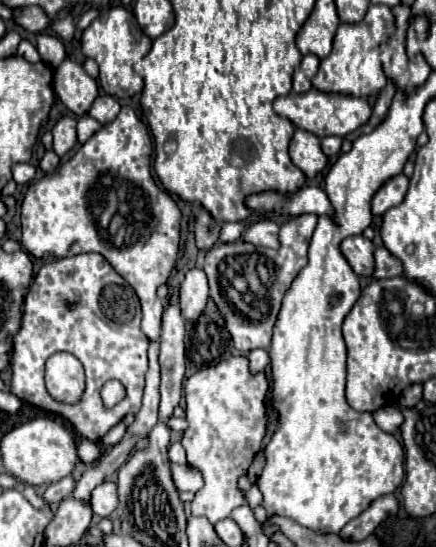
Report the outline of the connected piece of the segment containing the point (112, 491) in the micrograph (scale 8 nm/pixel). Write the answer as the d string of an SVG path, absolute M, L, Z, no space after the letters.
M104 482L92 492L92 512L106 518L110 516L118 506L118 492L114 482Z

